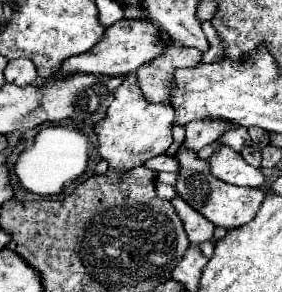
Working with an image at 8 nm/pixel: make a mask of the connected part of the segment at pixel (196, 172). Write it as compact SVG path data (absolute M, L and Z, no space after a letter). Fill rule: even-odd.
M191 150L177 152L175 158L181 164L181 170L177 174L179 180L175 184L177 194L191 208L195 208L199 214L203 214L209 222L213 222L213 226L221 226L225 230L231 230L231 228L239 228L239 226L251 222L251 218L255 218L261 202L265 200L265 192L261 188L239 188L239 186L231 186L231 184L221 182L219 178L215 178L209 172L207 160L199 160L197 154Z

